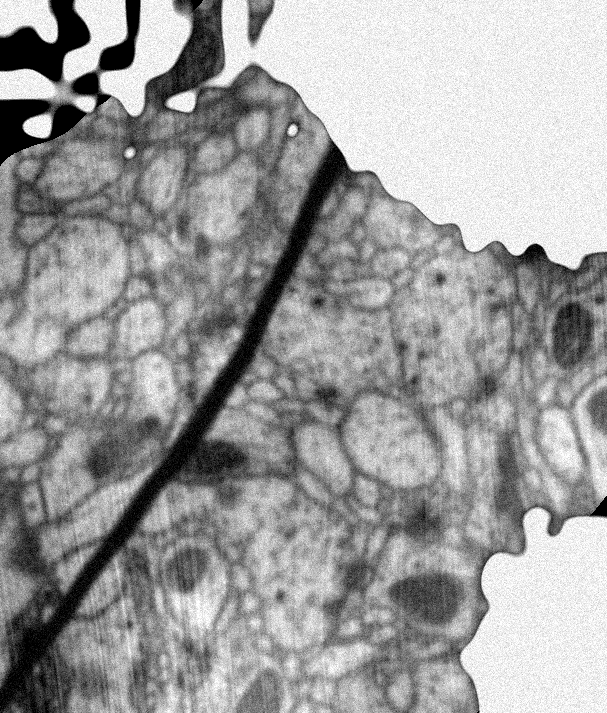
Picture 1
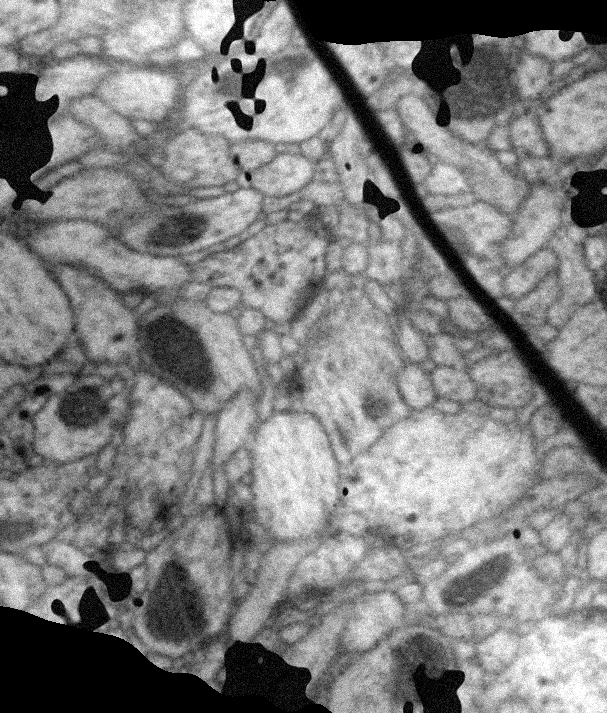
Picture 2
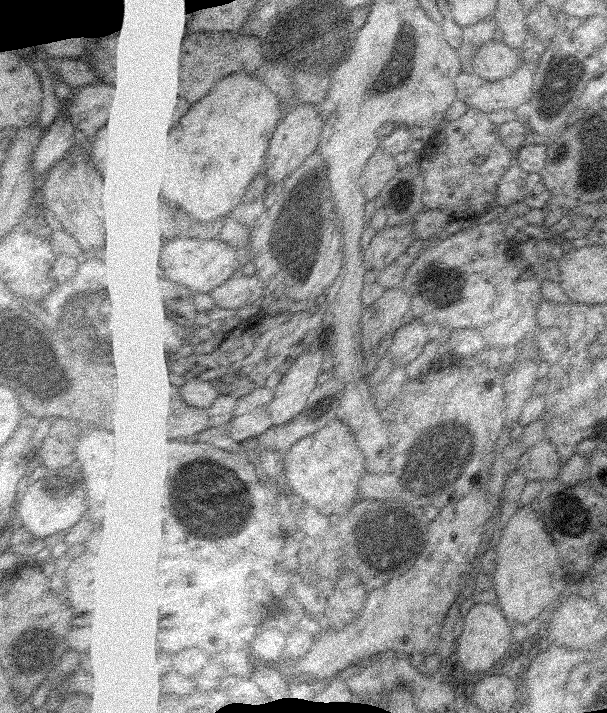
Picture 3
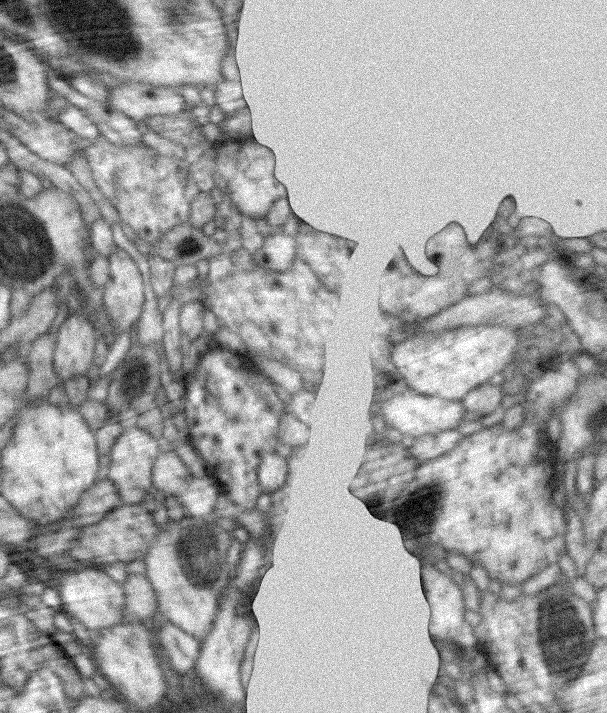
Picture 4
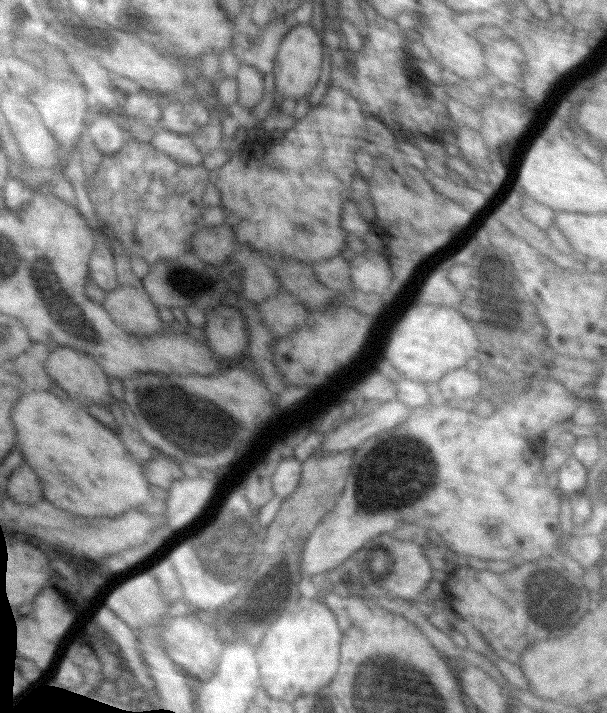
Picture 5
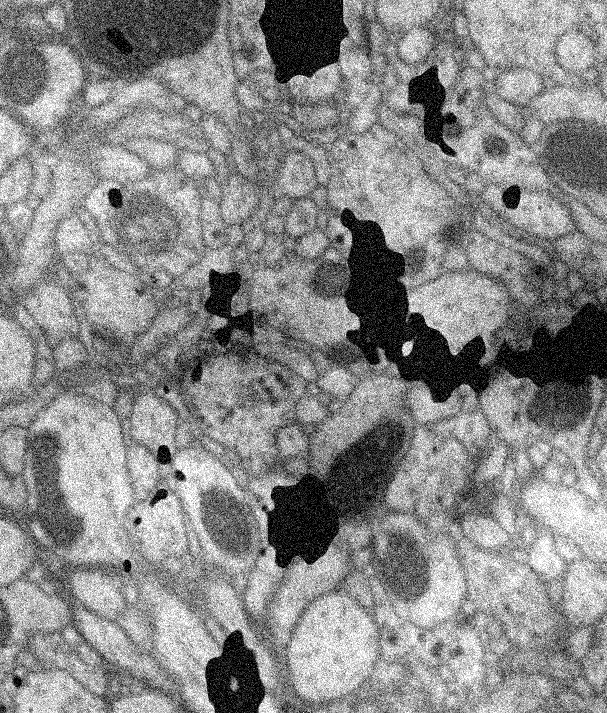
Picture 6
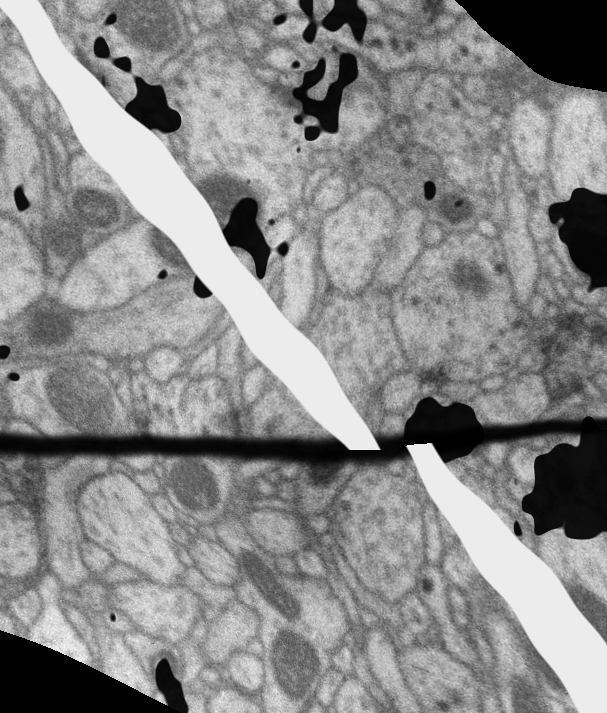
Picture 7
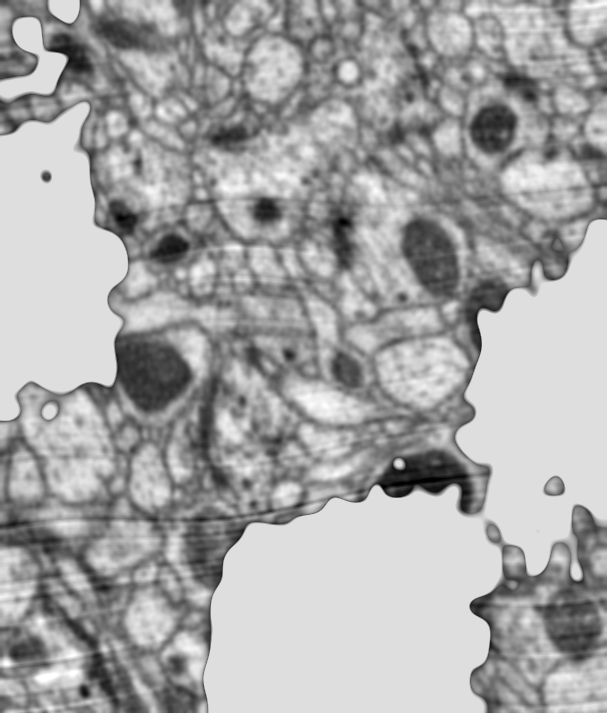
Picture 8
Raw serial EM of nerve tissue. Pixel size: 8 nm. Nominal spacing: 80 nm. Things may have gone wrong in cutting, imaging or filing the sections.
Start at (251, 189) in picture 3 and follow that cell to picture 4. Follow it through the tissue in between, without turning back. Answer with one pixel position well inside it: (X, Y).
(75, 348)

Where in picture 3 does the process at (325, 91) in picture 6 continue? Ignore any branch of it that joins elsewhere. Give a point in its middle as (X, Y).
(595, 274)

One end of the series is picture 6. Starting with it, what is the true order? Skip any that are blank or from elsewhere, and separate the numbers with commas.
6, 2, 1, 4, 7, 5, 8, 3

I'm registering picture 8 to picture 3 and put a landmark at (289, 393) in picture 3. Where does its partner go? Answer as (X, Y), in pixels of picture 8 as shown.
(317, 407)

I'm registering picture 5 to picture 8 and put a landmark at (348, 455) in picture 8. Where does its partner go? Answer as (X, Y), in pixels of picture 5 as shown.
(339, 433)

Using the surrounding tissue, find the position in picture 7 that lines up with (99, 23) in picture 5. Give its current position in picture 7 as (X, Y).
(540, 683)

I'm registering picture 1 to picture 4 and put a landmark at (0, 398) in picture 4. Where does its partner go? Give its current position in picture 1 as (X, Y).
(87, 178)

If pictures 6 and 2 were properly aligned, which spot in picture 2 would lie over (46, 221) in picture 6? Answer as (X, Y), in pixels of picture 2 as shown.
(480, 159)

